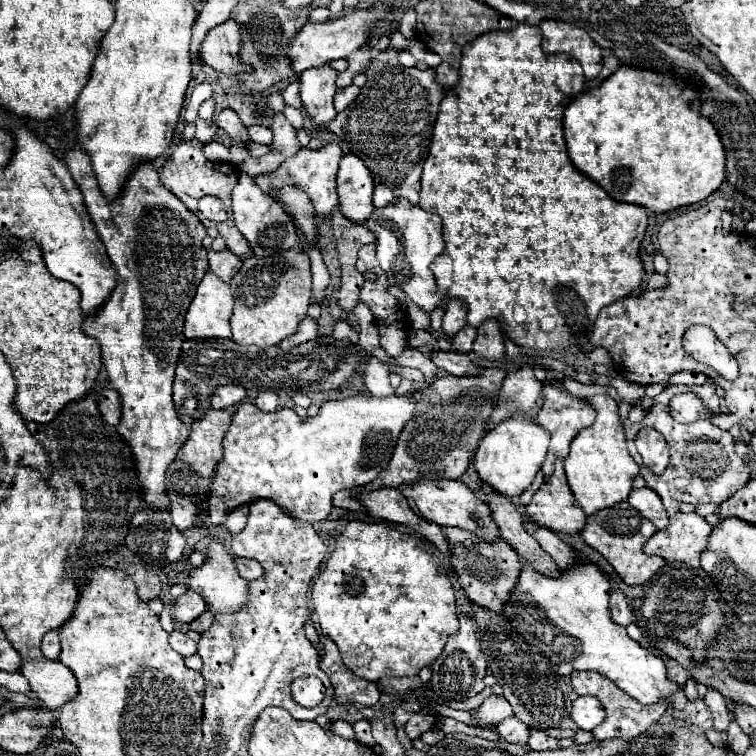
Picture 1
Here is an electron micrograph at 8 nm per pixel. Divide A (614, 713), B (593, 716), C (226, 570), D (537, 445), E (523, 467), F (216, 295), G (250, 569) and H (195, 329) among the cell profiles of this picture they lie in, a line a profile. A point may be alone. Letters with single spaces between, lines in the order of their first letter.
A
B
C
D E
F H
G

